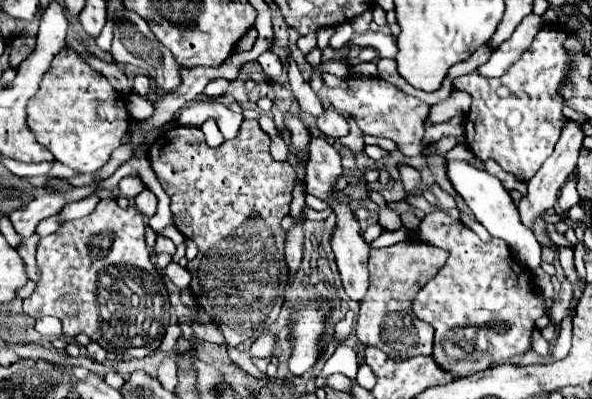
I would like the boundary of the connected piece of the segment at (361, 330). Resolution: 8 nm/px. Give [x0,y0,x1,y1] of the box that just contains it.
[357,243,449,359]

